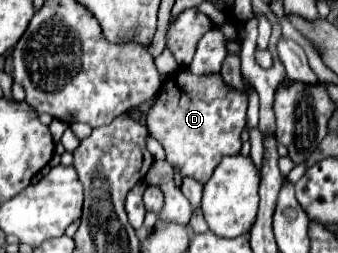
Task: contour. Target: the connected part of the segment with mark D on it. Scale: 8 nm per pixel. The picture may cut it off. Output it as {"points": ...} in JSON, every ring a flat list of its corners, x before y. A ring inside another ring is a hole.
{"points":[[181,68,173,72,161,86,147,114,149,134,165,148,167,162,181,170,181,176,191,176,205,184,223,156,233,156,241,150,241,130,245,128,247,96,231,88,221,74,195,76]]}

